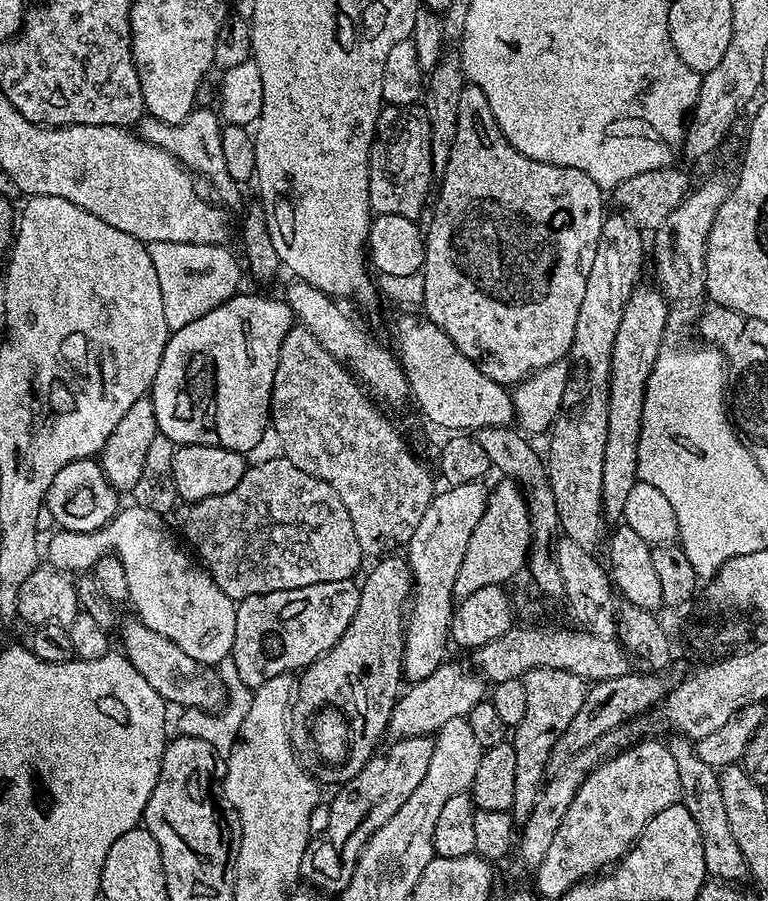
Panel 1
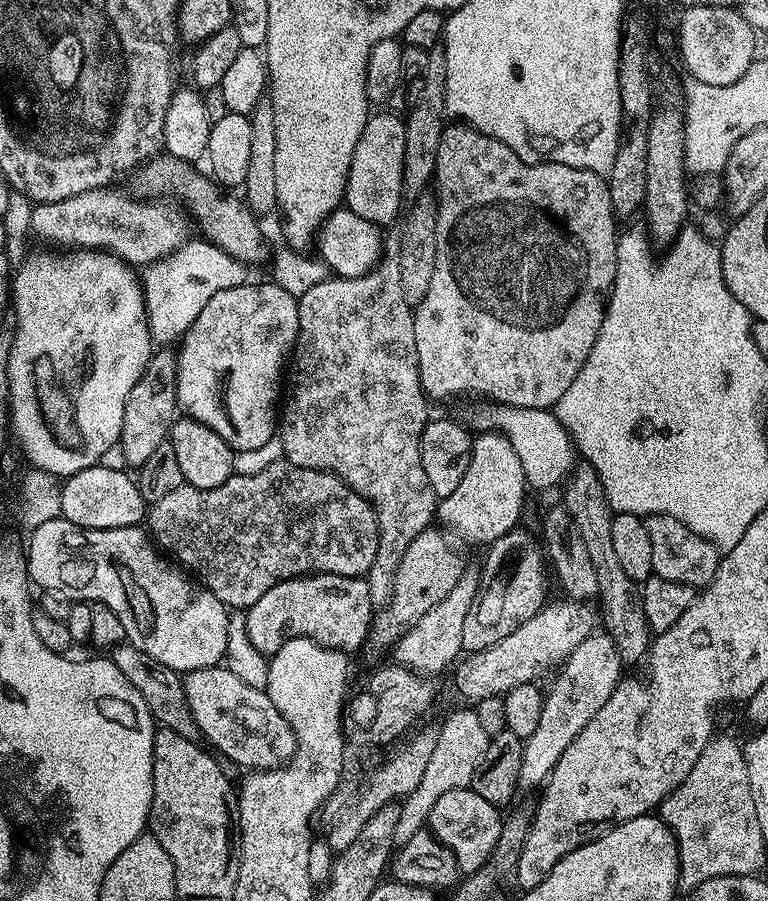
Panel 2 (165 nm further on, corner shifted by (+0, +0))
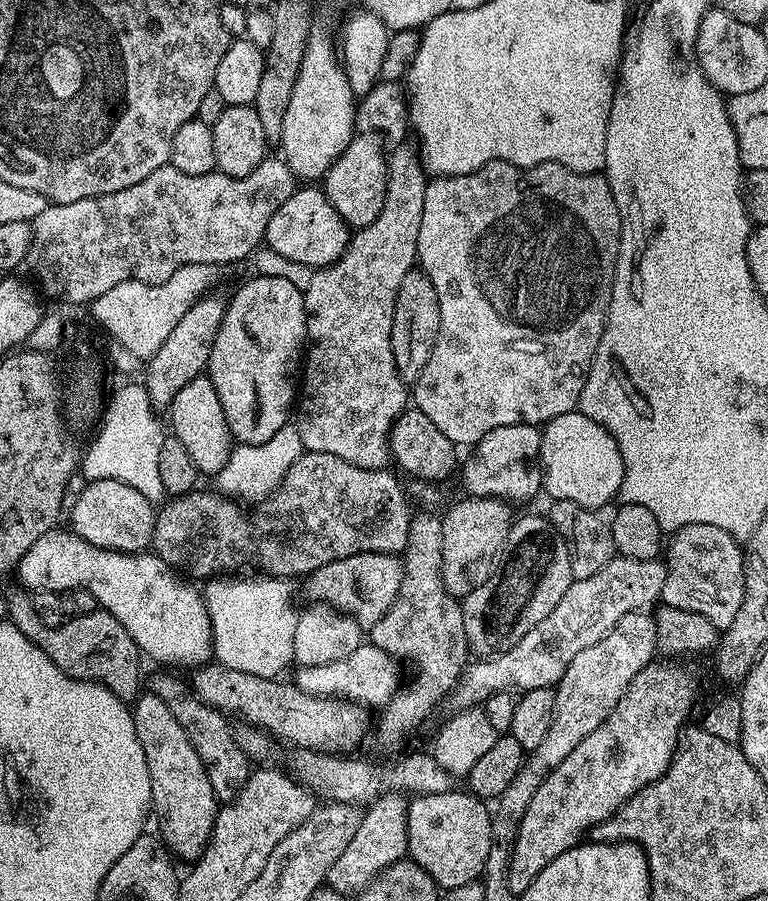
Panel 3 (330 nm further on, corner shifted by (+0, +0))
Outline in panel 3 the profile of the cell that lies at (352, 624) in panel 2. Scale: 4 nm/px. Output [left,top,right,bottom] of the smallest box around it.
[303,552,404,630]

